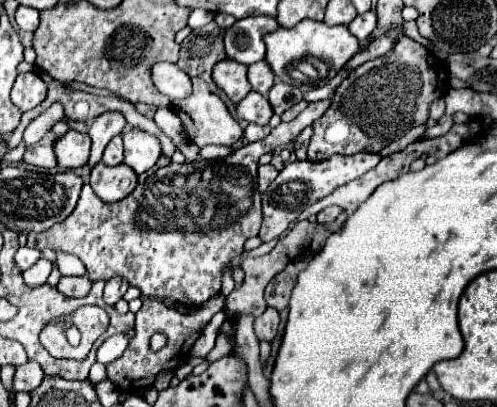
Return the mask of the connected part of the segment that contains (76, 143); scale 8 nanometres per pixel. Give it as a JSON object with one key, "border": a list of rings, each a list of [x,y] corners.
{"border":[[[71,129],[63,137],[59,137],[55,143],[57,165],[63,169],[83,167],[89,161],[89,149],[91,149],[89,135]]]}

